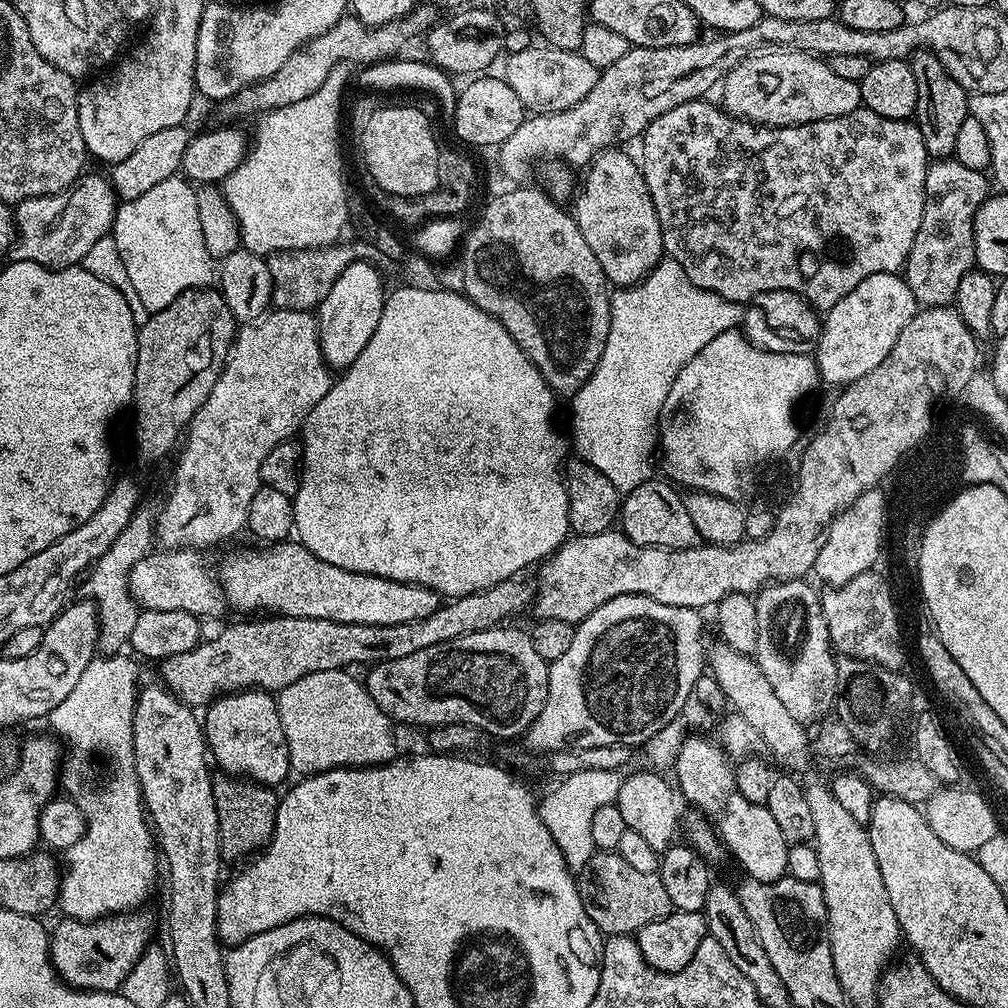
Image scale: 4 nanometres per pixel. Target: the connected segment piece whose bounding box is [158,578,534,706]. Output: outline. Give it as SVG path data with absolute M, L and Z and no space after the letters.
M524 578L503 580L481 592L471 592L465 596L457 596L441 603L434 614L426 618L418 618L418 622L402 622L398 626L358 626L358 622L330 622L326 618L302 618L301 616L269 615L268 620L248 620L245 624L232 624L224 628L220 636L213 640L205 639L190 649L186 654L174 654L159 661L159 679L164 687L169 688L175 696L180 697L189 706L207 706L218 696L229 692L243 692L249 688L258 688L276 694L280 689L296 682L303 675L314 671L351 669L351 664L371 666L381 660L406 658L406 654L414 654L418 650L426 650L426 646L438 646L438 642L450 642L450 638L458 638L462 634L474 634L482 630L490 630L503 625L515 612L531 605L534 600L534 588Z

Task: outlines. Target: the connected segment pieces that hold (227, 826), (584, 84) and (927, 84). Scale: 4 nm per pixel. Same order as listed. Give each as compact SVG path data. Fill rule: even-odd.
M216 774L212 776L212 797L220 821L220 851L252 852L263 849L272 839L272 830L276 825L276 805L278 796L269 785L260 784L243 776Z
M533 46L518 50L507 57L504 64L503 79L522 98L525 109L532 114L561 112L578 102L585 100L590 90L597 85L600 70L592 62L570 48L553 48L551 46Z
M917 50L912 53L910 63L914 70L914 78L918 78L918 106L914 122L922 134L922 142L926 146L929 157L948 158L952 156L954 141L958 138L958 129L968 117L969 93L964 91L963 86L954 82L954 78L938 62L933 52Z

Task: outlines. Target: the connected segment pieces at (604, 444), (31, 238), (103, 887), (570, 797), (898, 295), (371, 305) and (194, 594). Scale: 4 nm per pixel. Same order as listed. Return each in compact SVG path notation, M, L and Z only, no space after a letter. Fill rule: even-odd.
M667 258L660 259L639 284L624 286L613 291L610 299L612 301L612 317L610 318L610 330L606 338L606 346L602 350L602 358L598 362L592 377L576 391L576 395L570 400L570 404L572 404L572 440L570 436L570 444L579 459L590 462L590 466L594 466L594 470L602 470L602 474L606 474L606 478L610 478L610 482L614 482L614 486L621 494L627 494L645 484L647 480L653 479L652 451L657 451L658 448L660 411L666 402L666 394L670 394L670 386L674 386L674 378L678 378L682 366L686 366L686 362L690 362L690 358L694 358L694 354L698 354L698 350L702 350L702 346L706 346L706 342L712 342L722 332L735 329L743 321L745 305L722 298L710 290L702 290L698 286L694 286L690 282L690 278L686 278L682 266L678 266L678 262Z
M81 175L68 191L60 192L57 196L39 196L21 200L15 205L15 259L38 262L43 268L53 270L70 268L83 261L84 255L90 246L94 246L94 242L98 242L98 238L111 233L118 207L112 181L88 175Z
M100 654L93 658L86 670L82 670L82 678L78 678L74 690L46 718L46 724L67 749L58 769L59 787L85 813L84 836L66 849L68 865L63 865L60 877L58 908L71 920L99 919L135 909L143 902L156 876L158 848L146 819L136 761L131 758L120 761L119 754L112 752L108 756L112 767L109 772L91 764L92 756L104 752L96 740L108 735L128 738L132 734L140 668L131 655L124 655Z
M578 770L578 774L570 774L556 782L556 785L541 800L539 797L538 811L542 822L546 826L546 830L550 830L550 838L554 838L558 850L562 850L569 869L582 870L588 865L588 860L594 851L590 838L590 822L594 822L594 810L598 810L598 806L615 804L621 779L621 773L616 770Z
M879 272L870 274L868 278L862 278L862 282L858 282L858 286L854 286L854 290L846 294L846 298L842 298L834 307L827 309L823 317L820 335L814 344L814 359L816 369L820 371L820 380L823 383L847 386L858 378L870 374L870 370L874 370L874 366L878 366L878 362L882 362L882 358L886 358L886 354L894 348L894 342L898 342L898 334L902 334L906 322L914 319L917 311L916 299L903 275Z
M356 260L330 286L330 294L322 298L319 308L315 309L316 325L320 331L320 349L324 355L324 363L333 370L349 368L366 350L366 342L374 335L378 326L378 318L382 318L386 287L375 263Z
M195 548L153 550L143 556L128 575L128 589L141 609L186 610L190 614L207 618L220 616L226 609L224 592L217 573L204 561L205 553Z

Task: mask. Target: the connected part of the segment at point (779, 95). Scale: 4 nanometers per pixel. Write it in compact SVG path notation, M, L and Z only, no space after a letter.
M761 50L738 62L722 81L723 107L741 120L751 120L761 126L785 128L791 124L809 124L815 120L850 114L861 107L860 85L855 79L843 76L831 68L827 59L810 52L791 50Z

